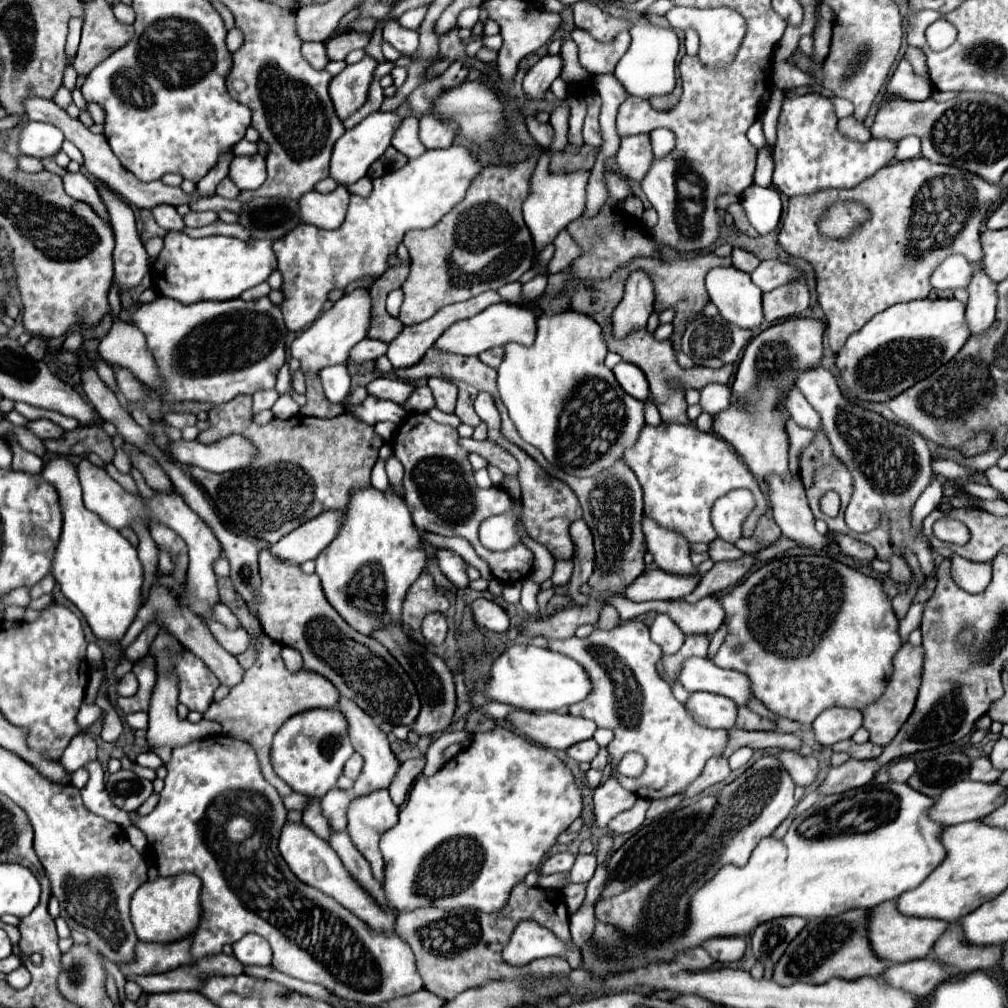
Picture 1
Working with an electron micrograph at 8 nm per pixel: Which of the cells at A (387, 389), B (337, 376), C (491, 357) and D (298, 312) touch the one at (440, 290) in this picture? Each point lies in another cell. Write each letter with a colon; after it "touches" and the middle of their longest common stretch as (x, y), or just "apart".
A: apart
B: apart
C: apart
D: touches (447, 212)

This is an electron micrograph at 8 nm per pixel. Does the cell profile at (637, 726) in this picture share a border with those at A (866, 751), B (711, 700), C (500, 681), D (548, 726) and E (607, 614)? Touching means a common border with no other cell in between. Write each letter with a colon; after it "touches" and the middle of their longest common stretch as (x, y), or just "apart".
A: apart
B: touches (701, 724)
C: touches (579, 665)
D: touches (582, 717)
E: touches (607, 628)

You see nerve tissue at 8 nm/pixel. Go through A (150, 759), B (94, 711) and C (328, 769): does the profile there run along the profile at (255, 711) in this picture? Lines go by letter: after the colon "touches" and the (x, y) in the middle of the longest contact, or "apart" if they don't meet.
A: apart
B: apart
C: touches (272, 741)

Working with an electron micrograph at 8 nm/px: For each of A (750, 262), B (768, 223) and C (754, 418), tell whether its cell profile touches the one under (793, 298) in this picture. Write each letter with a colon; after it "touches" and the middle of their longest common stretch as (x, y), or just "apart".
A: apart
B: apart
C: touches (785, 319)

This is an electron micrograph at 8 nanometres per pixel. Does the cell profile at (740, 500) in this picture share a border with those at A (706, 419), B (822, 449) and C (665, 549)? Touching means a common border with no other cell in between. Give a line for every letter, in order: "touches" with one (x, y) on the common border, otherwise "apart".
A: apart
B: apart
C: apart

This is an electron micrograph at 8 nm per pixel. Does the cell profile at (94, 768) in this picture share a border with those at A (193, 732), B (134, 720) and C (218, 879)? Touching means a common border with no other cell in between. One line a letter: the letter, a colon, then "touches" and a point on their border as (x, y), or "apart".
A: apart
B: apart
C: touches (131, 819)

